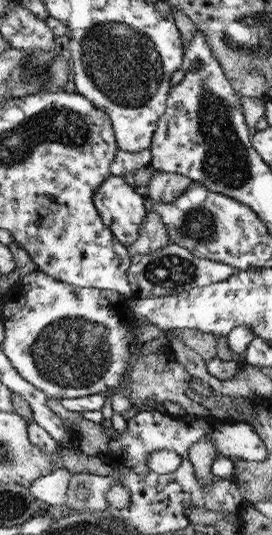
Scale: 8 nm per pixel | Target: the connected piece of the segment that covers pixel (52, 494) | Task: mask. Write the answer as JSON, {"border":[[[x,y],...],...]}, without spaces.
{"border":[[[62,467],[59,471],[37,479],[31,492],[37,499],[42,499],[49,505],[65,505],[71,490],[73,476],[71,471]]]}

